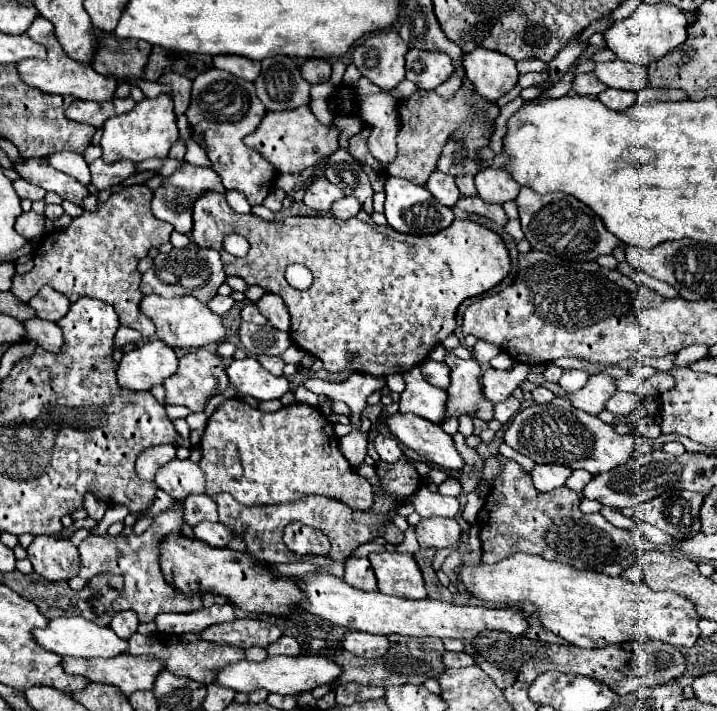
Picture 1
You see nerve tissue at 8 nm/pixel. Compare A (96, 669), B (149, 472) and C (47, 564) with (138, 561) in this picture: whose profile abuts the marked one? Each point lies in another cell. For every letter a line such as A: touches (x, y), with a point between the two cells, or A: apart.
A: apart
B: apart
C: touches (79, 564)

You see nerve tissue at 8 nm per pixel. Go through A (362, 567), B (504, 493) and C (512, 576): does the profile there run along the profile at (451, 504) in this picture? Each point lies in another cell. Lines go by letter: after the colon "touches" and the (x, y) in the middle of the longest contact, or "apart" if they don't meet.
A: apart
B: apart
C: apart

